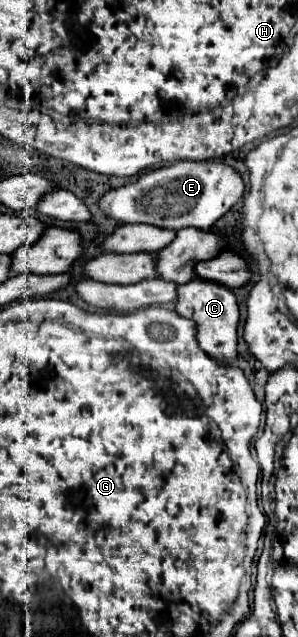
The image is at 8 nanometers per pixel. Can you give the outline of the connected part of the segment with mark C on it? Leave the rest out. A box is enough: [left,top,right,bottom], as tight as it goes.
[175,279,239,363]

